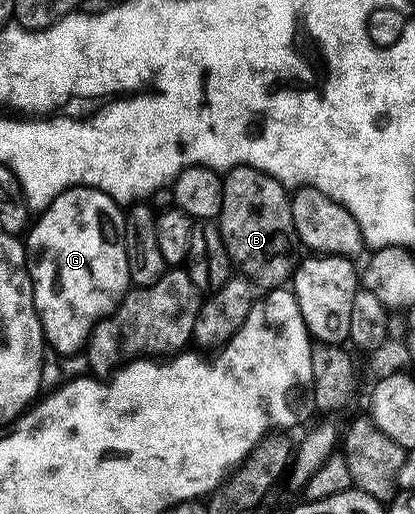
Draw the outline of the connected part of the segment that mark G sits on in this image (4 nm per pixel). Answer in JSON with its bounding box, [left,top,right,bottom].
[25,185,131,355]

